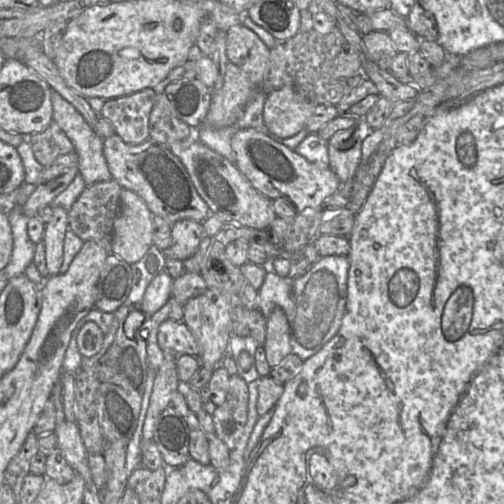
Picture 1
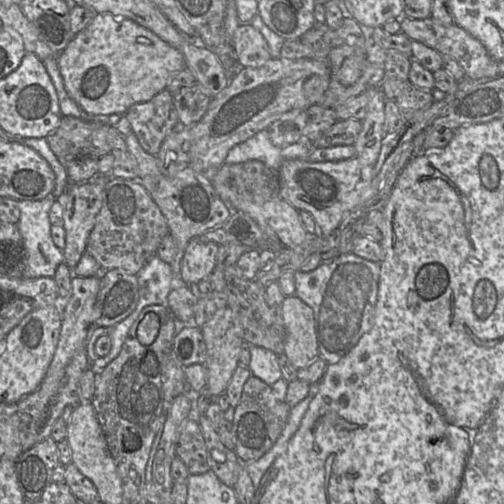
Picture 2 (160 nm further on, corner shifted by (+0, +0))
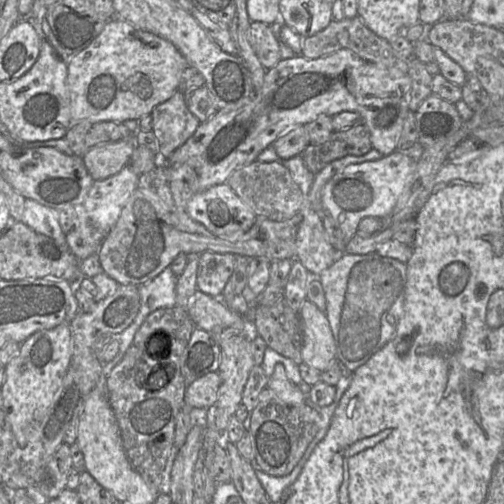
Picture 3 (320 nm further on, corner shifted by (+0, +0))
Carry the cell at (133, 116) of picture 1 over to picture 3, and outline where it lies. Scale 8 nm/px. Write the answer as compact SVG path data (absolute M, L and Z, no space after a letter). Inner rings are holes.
M176 91L150 113L152 132L159 142L160 157L168 158L197 130L200 121L189 111L184 94Z

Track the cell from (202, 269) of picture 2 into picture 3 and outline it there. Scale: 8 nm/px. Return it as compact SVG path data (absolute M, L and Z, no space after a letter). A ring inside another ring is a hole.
M200 254L197 270L198 290L214 298L221 298L234 270L235 258L234 254Z

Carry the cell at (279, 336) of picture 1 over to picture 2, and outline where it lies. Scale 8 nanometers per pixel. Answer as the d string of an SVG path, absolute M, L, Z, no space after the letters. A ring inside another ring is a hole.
M286 296L280 311L286 333L284 355L297 369L304 368L319 358L314 312L296 296Z

